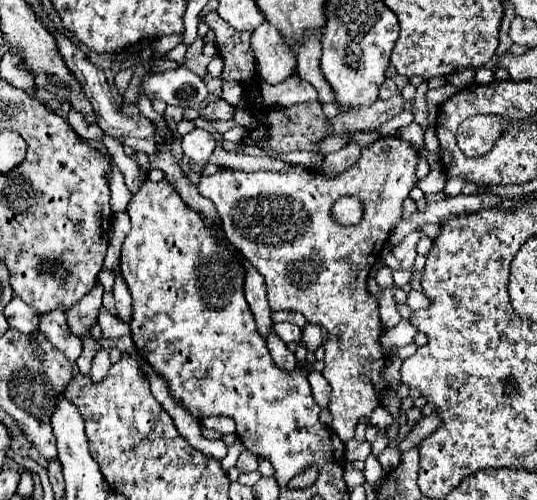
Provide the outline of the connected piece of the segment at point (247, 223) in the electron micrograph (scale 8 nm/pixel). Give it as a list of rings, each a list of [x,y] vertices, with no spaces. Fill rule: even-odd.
[[[388,136],[364,148],[360,160],[336,178],[324,178],[316,170],[308,172],[304,166],[294,164],[288,172],[242,172],[228,168],[218,170],[208,178],[202,176],[198,182],[198,192],[216,204],[228,242],[266,278],[270,308],[274,312],[300,312],[310,324],[320,324],[328,330],[328,340],[324,342],[328,356],[324,356],[326,368],[322,374],[332,386],[328,406],[334,416],[332,430],[342,442],[354,436],[360,418],[368,418],[370,412],[380,406],[380,396],[386,388],[380,378],[386,358],[378,342],[384,326],[378,318],[378,300],[368,294],[366,280],[390,236],[390,230],[402,220],[404,200],[418,184],[416,166],[418,152],[406,140]],[[342,196],[356,196],[362,202],[362,220],[354,226],[340,226],[332,218],[332,206]]]

